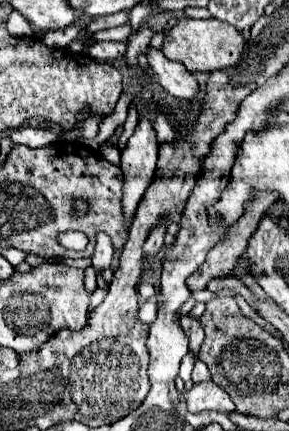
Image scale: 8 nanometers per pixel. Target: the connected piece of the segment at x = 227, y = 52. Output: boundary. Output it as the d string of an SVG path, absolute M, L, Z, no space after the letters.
M181 17L169 31L165 33L165 41L161 45L161 51L167 59L183 63L191 73L195 71L217 71L227 69L231 65L237 65L241 51L243 51L245 39L241 33L219 19L189 19Z

